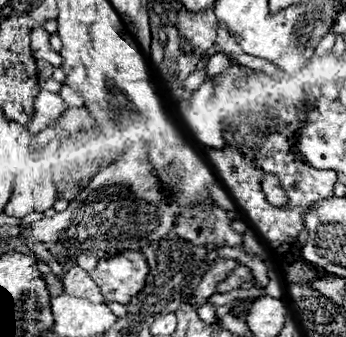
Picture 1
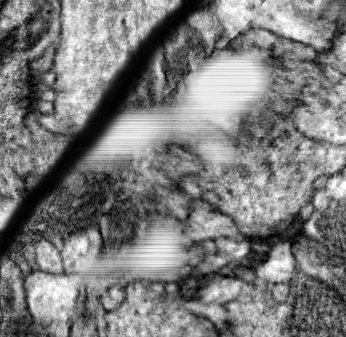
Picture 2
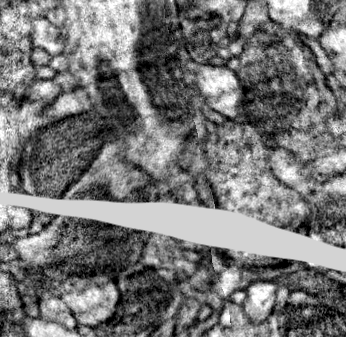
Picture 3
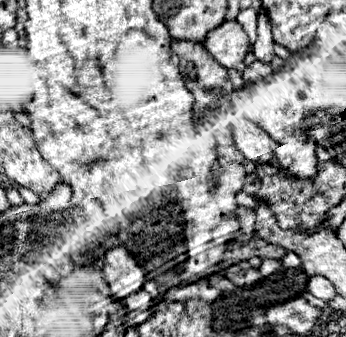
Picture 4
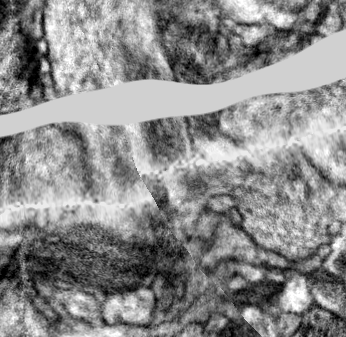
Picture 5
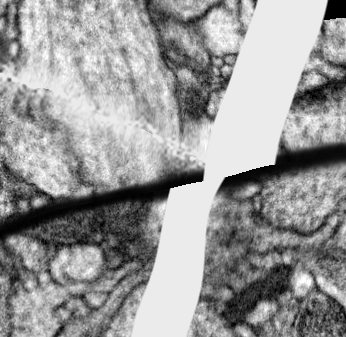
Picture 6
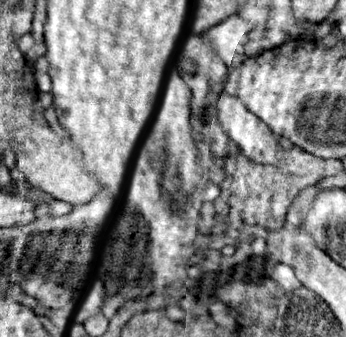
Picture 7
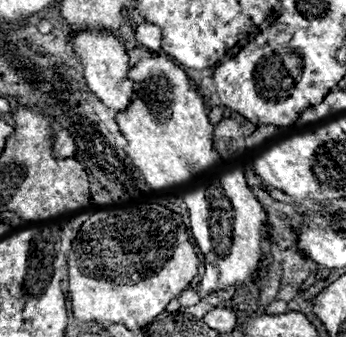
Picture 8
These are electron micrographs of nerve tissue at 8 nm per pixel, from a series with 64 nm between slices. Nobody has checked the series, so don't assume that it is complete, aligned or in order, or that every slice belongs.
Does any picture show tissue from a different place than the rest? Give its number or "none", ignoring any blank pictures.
8

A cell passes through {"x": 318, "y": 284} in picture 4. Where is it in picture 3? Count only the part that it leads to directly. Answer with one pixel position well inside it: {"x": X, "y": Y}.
{"x": 260, "y": 293}

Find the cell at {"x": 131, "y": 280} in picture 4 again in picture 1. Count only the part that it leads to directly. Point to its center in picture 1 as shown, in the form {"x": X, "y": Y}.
{"x": 120, "y": 277}

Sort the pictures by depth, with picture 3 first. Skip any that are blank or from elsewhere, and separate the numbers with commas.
3, 1, 2, 5, 6, 7, 4

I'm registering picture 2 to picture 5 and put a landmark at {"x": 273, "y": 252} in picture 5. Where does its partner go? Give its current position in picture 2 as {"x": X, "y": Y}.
{"x": 255, "y": 223}

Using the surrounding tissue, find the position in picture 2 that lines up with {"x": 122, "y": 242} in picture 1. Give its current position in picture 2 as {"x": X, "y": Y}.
{"x": 82, "y": 213}

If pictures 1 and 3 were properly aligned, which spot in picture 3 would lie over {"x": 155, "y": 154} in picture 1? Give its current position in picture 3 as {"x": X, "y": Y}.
{"x": 126, "y": 153}

